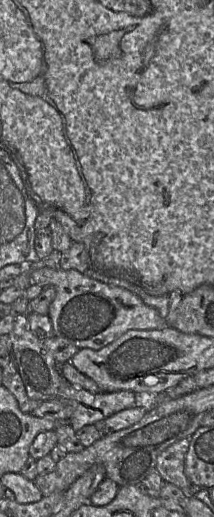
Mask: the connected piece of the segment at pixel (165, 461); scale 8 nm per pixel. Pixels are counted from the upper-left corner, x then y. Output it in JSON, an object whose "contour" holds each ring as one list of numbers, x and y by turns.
{"contour":[[190,437,183,438,162,451,156,463,156,471,164,482,181,488,186,494,192,483,184,473,185,456,189,448]]}

